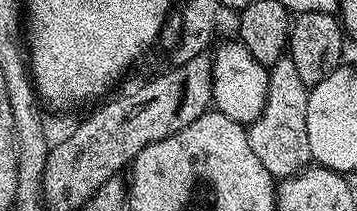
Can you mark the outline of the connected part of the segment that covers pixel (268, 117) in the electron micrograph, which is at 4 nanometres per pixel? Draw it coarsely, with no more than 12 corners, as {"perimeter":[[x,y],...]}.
{"perimeter":[[294,61],[268,72],[266,105],[247,128],[273,180],[313,162],[309,84]]}

